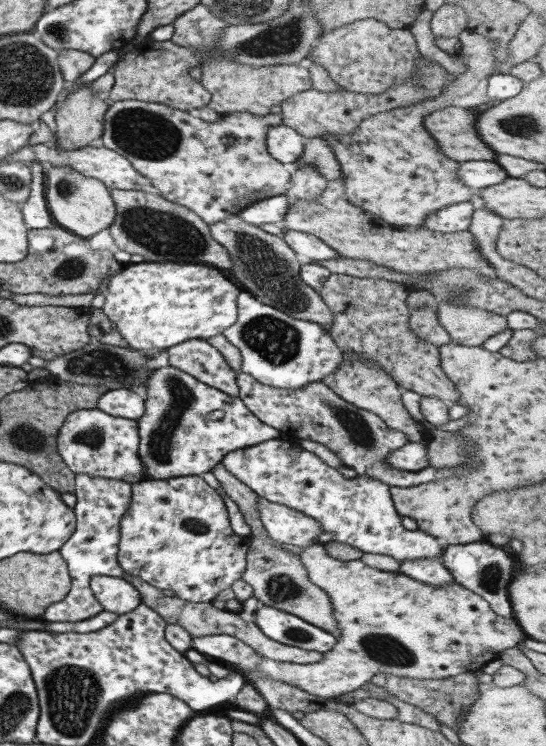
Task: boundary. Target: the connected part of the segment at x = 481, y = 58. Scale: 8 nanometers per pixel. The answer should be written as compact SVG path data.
M463 29L457 38L460 42L460 53L463 53L467 61L466 70L439 95L425 97L425 100L417 102L415 106L409 106L409 110L397 108L368 116L359 123L353 134L319 136L325 139L339 163L346 200L351 205L374 214L376 219L391 227L420 227L427 214L467 202L476 194L476 190L469 189L456 180L455 172L459 163L449 161L449 158L443 156L437 148L437 142L421 126L425 115L449 106L453 99L469 95L493 74L493 42L489 42L481 34L469 32L468 29Z

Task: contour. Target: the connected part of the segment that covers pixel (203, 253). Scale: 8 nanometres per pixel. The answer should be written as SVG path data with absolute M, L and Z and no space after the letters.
M116 190L110 192L115 218L107 228L115 246L123 252L139 254L145 262L174 262L231 268L231 258L223 245L212 240L205 222L191 210L165 201L154 191Z

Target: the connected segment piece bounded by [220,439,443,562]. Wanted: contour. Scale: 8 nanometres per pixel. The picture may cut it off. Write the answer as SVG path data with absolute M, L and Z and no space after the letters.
M272 439L255 446L247 446L247 448L241 448L241 450L227 452L220 462L223 463L225 470L229 471L229 474L245 484L259 498L287 506L287 508L297 510L297 512L313 518L315 522L319 522L326 540L353 546L353 548L361 550L362 553L385 554L399 562L417 560L417 558L439 560L441 557L443 548L437 539L421 532L421 530L405 530L403 528L401 517L393 508L387 484L383 484L379 480L373 480L373 478L367 478L367 476L355 476L351 480L342 478L336 468L327 466L317 456L303 450L298 443L291 444L291 442L284 442L280 439Z

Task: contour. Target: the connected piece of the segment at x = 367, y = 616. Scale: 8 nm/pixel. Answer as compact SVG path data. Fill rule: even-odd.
M321 541L299 547L299 550L301 553L298 556L309 582L324 590L331 601L339 637L331 650L322 654L322 660L312 665L295 665L258 656L256 668L244 672L244 680L249 684L257 679L268 679L305 690L313 696L336 698L339 694L359 689L375 674L391 674L413 680L441 680L468 671L477 672L489 661L498 659L504 650L517 646L522 638L520 626L512 616L505 618L495 614L485 599L457 582L437 588L399 572L375 570L359 559L341 562L325 552Z

